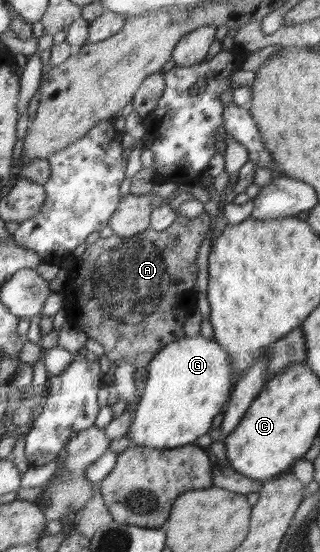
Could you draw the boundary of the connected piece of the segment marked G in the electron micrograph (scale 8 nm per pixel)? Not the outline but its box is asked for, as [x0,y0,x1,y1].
[127,335,231,449]

